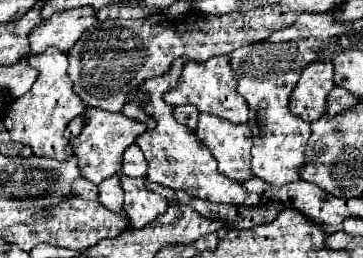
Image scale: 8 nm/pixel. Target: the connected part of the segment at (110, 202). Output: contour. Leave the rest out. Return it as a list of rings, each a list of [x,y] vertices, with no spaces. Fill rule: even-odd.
[[[108,177],[104,183],[98,185],[98,189],[100,189],[100,197],[98,197],[100,203],[118,215],[124,215],[124,191],[120,187],[120,179]]]

